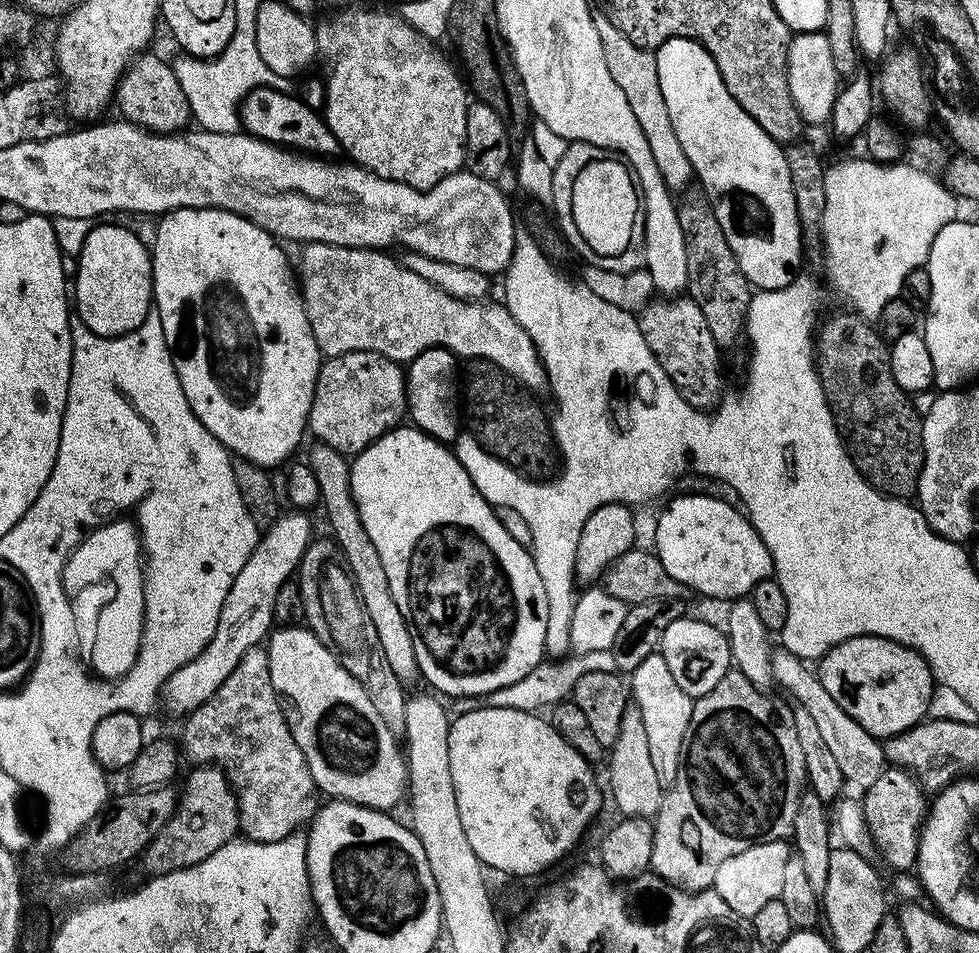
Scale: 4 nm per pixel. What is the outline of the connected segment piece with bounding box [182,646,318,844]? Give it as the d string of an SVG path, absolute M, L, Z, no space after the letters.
M263 647L250 649L234 666L234 674L218 686L207 704L188 713L183 724L183 755L197 765L214 764L227 774L240 807L240 832L247 839L257 844L278 842L303 829L316 815L312 775L274 690Z

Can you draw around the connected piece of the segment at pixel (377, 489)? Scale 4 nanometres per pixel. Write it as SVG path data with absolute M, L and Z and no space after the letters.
M397 426L378 438L366 450L356 453L351 461L350 490L362 518L362 526L366 526L366 534L374 541L374 550L382 558L382 567L386 570L386 578L390 582L390 594L394 594L394 602L398 602L398 610L402 610L402 618L406 618L410 638L414 642L414 658L420 667L421 677L429 680L437 693L445 692L448 696L480 696L487 698L494 690L502 690L518 678L526 678L530 670L534 670L545 659L544 643L546 642L546 590L542 590L542 578L538 578L538 566L534 566L529 549L518 546L510 534L498 522L493 505L478 494L474 482L470 482L470 474L462 470L462 462L458 462L455 451L447 443L427 436L415 426Z

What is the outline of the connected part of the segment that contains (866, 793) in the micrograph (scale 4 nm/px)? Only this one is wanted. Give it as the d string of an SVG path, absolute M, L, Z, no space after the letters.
M885 767L884 773L874 781L874 786L863 789L862 807L866 826L870 830L872 847L892 868L912 870L916 867L920 849L920 829L926 819L925 789L905 768Z

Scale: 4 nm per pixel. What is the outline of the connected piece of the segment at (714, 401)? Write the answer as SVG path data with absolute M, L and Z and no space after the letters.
M680 294L675 298L653 299L640 309L638 319L646 346L650 346L652 355L660 361L662 370L666 370L670 382L674 382L684 400L701 410L715 409L722 396L720 387L724 384L724 376L720 373L722 349L714 342L714 334L710 334L702 310L698 310L687 295Z

